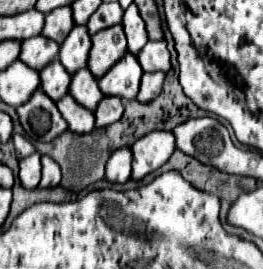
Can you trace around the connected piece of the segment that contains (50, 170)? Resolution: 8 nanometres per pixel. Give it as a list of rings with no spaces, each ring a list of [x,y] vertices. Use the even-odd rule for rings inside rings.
[[[42,156],[42,180],[38,184],[38,188],[52,188],[60,184],[60,166],[50,160],[50,156]]]

